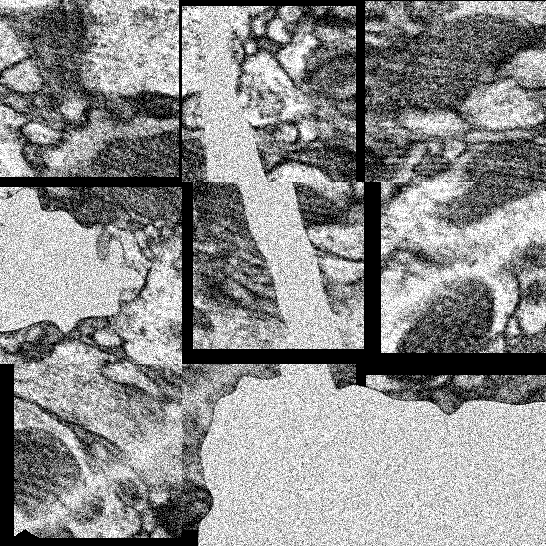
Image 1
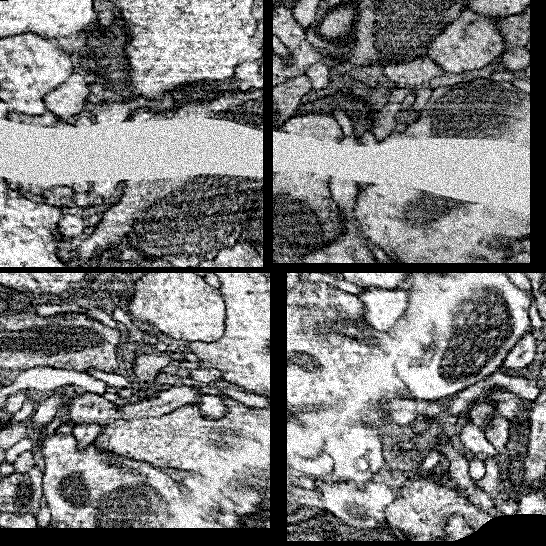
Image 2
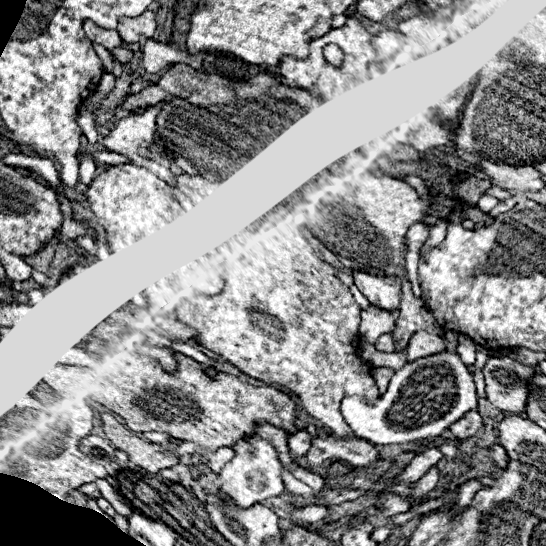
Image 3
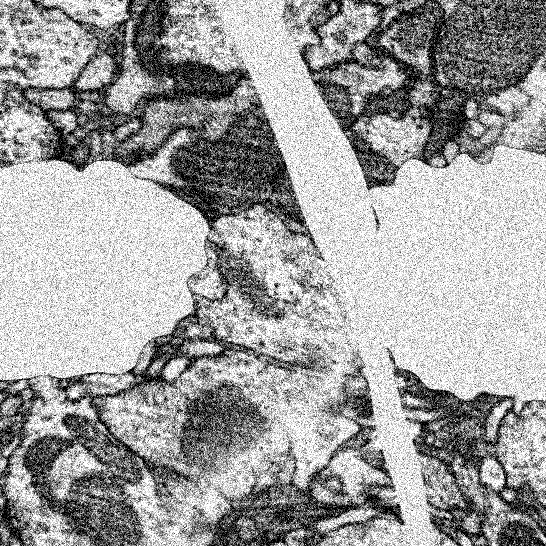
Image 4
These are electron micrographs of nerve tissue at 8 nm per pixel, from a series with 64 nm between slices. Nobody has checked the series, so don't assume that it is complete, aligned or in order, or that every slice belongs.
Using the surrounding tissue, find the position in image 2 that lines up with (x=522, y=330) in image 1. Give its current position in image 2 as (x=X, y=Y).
(x=545, y=321)

